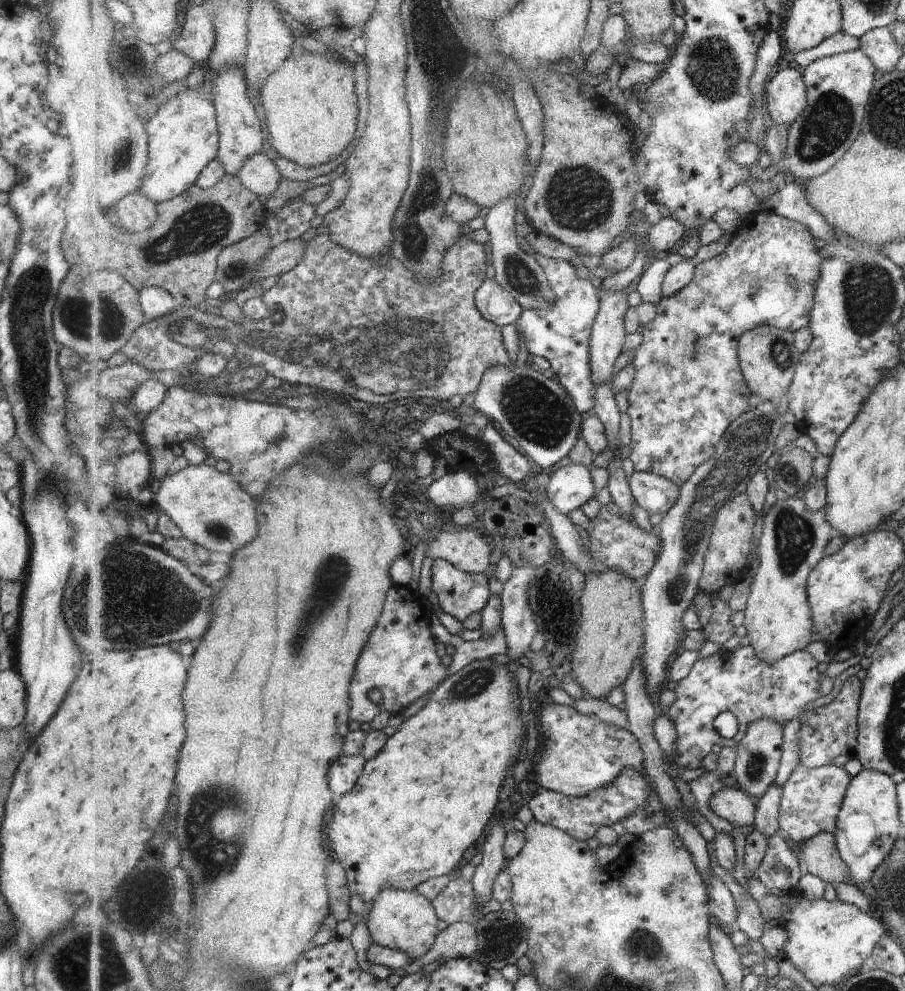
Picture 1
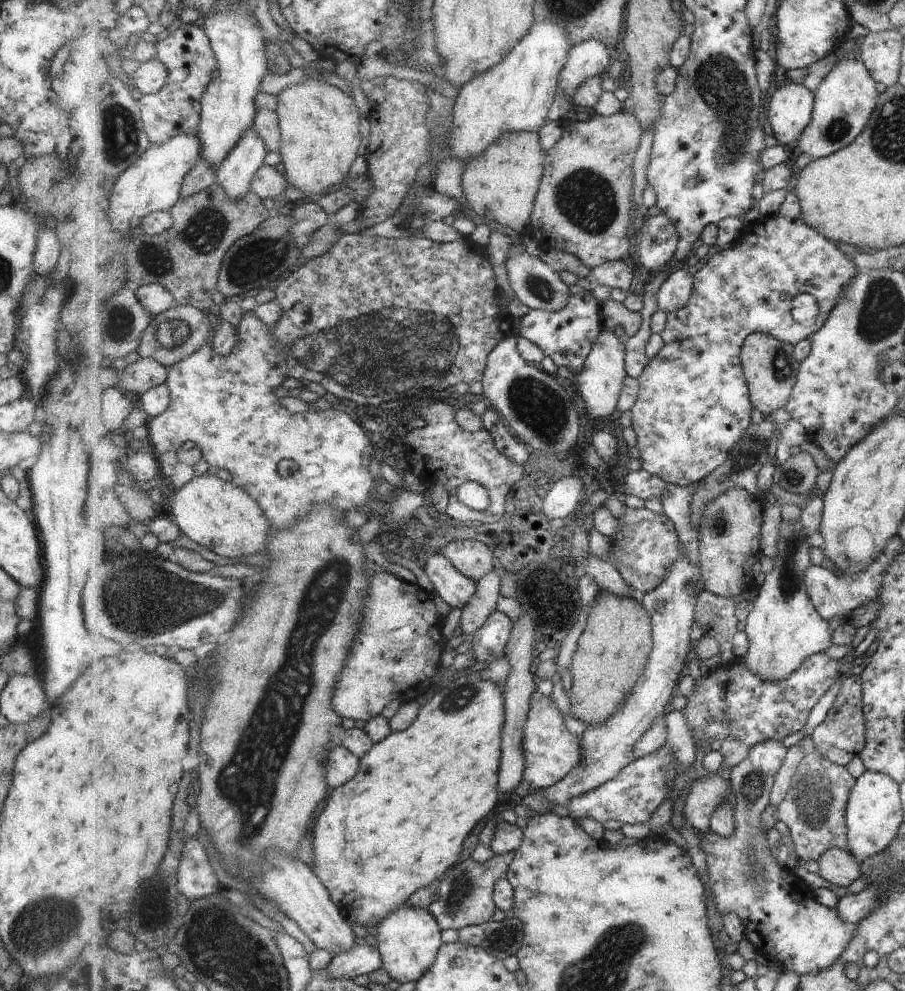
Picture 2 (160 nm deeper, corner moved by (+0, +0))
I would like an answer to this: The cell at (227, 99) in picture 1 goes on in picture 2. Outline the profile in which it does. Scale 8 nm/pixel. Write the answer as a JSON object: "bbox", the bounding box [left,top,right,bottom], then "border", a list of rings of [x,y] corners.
{"bbox":[216,128,268,199],"border":[[[251,128],[220,164],[216,172],[219,183],[230,197],[242,199],[252,190],[252,180],[265,164],[268,148],[265,141]]]}

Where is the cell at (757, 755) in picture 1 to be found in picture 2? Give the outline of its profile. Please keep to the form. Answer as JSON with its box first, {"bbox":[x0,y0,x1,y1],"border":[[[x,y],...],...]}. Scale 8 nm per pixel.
{"bbox":[697,741,858,975],"border":[[[769,741],[755,745],[749,756],[731,768],[729,782],[735,793],[734,819],[736,829],[734,833],[725,838],[719,836],[711,828],[697,831],[702,840],[700,845],[706,852],[708,864],[708,880],[712,887],[712,896],[721,915],[735,913],[744,924],[746,939],[754,946],[757,952],[764,957],[775,957],[775,964],[782,972],[795,971],[803,975],[818,973],[828,969],[842,954],[854,932],[858,929],[853,927],[838,916],[835,909],[827,908],[819,904],[813,888],[800,880],[794,872],[785,868],[775,857],[769,842],[768,832],[762,825],[762,815],[770,805],[772,788],[775,786],[776,776],[784,766],[788,748],[781,741]]]}

